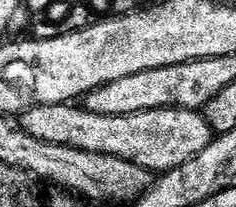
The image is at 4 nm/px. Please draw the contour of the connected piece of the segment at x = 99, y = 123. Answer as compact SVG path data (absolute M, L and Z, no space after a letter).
M79 103L47 104L34 106L21 113L20 121L23 129L44 142L54 142L56 146L70 146L74 150L86 150L90 154L110 154L114 158L126 158L126 162L134 162L134 166L142 166L147 172L163 174L190 162L214 139L208 117L203 111L194 108L155 108L138 114L90 114Z

